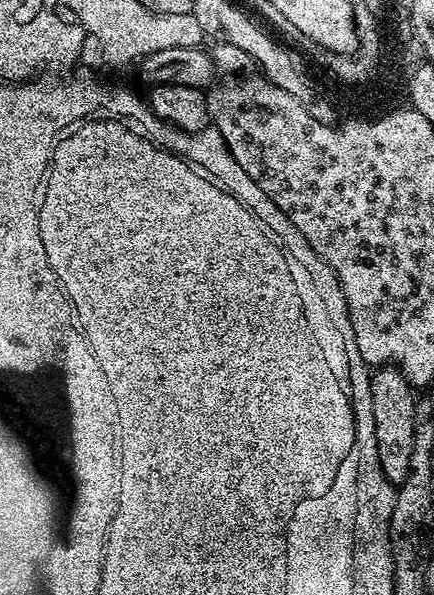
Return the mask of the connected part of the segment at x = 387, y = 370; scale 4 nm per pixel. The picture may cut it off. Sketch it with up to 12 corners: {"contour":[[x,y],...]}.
{"contour":[[393,365],[370,374],[376,455],[394,487],[412,463],[415,390]]}

